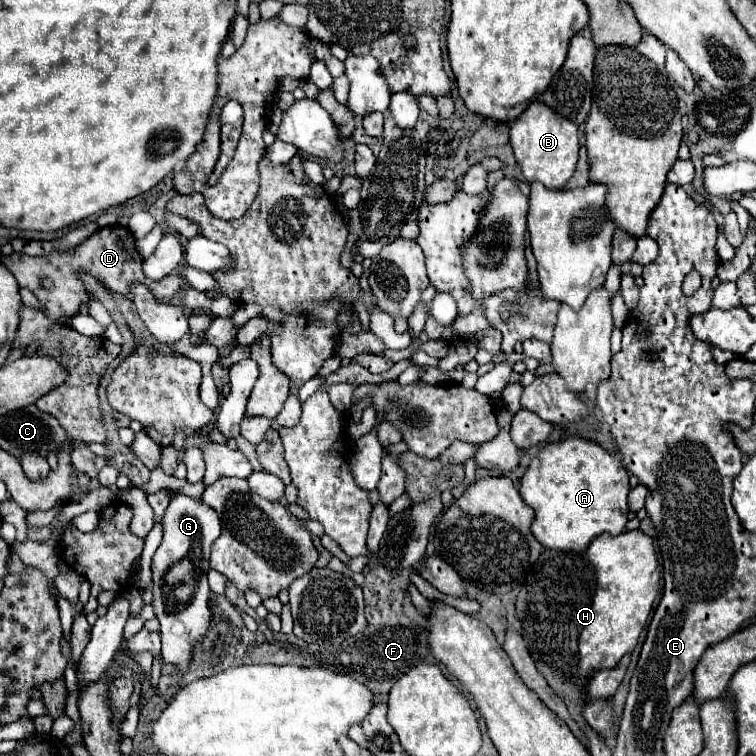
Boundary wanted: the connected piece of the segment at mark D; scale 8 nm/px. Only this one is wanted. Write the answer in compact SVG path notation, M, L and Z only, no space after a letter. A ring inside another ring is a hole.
M120 224L100 228L96 234L92 234L86 242L82 242L72 252L64 252L64 254L54 252L50 256L42 256L42 258L34 258L34 260L14 254L10 258L2 258L2 264L6 264L10 268L10 272L18 280L20 288L28 288L36 294L36 298L46 308L46 316L50 320L56 320L60 316L74 316L74 314L78 314L80 304L90 302L92 294L86 290L84 282L80 282L80 274L94 276L108 290L122 294L128 300L132 300L132 296L130 296L132 284L144 284L152 292L152 296L160 302L168 302L174 296L178 296L182 290L182 284L184 284L184 276L180 274L180 270L174 270L170 276L166 276L162 280L146 280L146 276L142 272L142 256L136 250L136 240L134 240L132 232ZM42 280L50 280L52 284L44 286Z

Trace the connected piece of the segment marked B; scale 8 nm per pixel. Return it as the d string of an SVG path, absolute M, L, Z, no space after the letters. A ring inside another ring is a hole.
M532 102L512 124L510 144L514 148L516 162L528 184L542 182L546 188L564 188L572 178L578 162L578 128L572 120L558 116L542 102Z

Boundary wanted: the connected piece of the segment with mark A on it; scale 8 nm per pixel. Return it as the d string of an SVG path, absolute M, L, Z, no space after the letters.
M566 438L562 442L546 444L538 452L538 456L532 458L520 484L520 496L536 512L532 534L544 548L562 550L562 552L584 552L590 540L594 540L604 532L614 536L620 534L628 522L628 504L626 504L630 492L628 478L630 474L622 466L622 462L596 442L590 442L586 438Z

